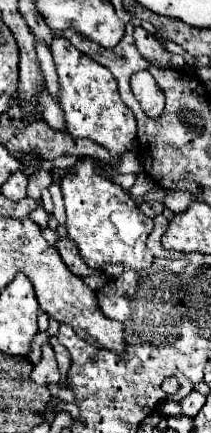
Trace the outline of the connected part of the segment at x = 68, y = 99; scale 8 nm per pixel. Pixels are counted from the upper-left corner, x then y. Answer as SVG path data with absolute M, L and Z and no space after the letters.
M54 37L50 51L54 55L60 81L60 107L70 135L92 139L94 143L106 147L112 157L130 151L136 141L136 119L134 113L122 103L114 75L62 37Z

